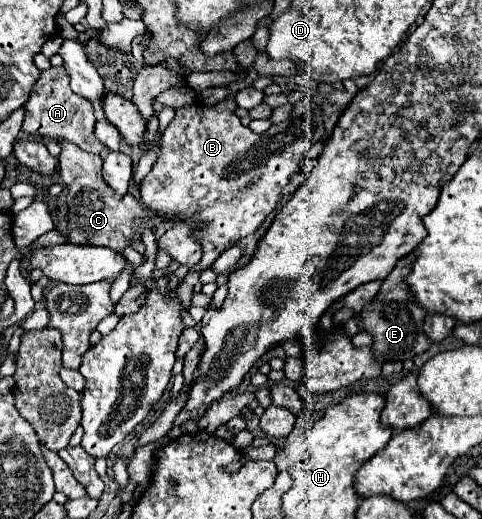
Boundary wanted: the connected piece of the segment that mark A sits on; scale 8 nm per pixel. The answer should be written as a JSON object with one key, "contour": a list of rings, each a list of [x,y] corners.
{"contour":[[[60,66],[60,68],[44,70],[40,74],[38,82],[34,84],[32,94],[26,102],[26,118],[22,124],[22,132],[50,136],[56,140],[66,138],[90,154],[102,154],[102,152],[106,152],[106,146],[96,138],[94,124],[96,124],[96,116],[94,116],[92,104],[88,104],[88,100],[84,100],[82,96],[78,96],[70,90],[64,68]]]}

